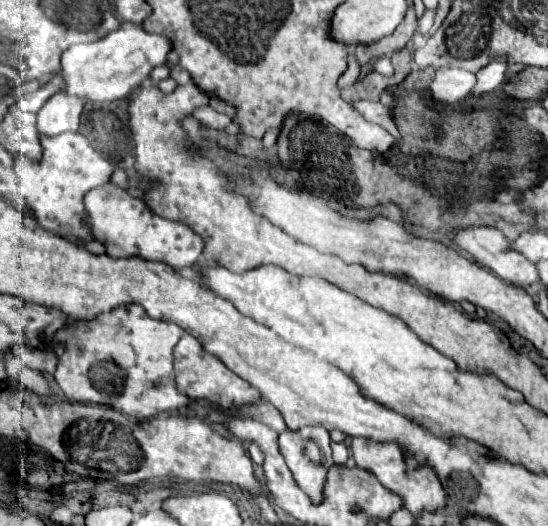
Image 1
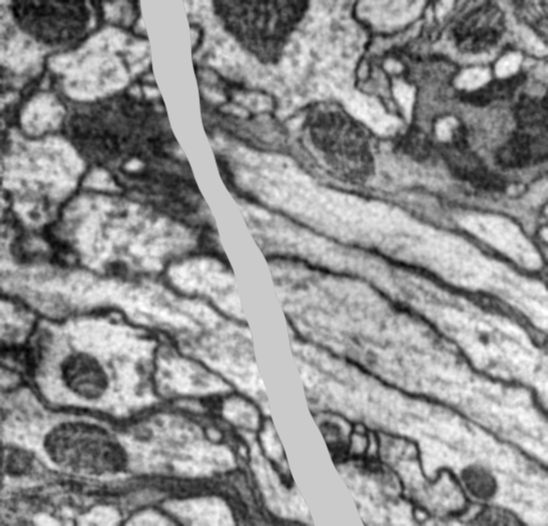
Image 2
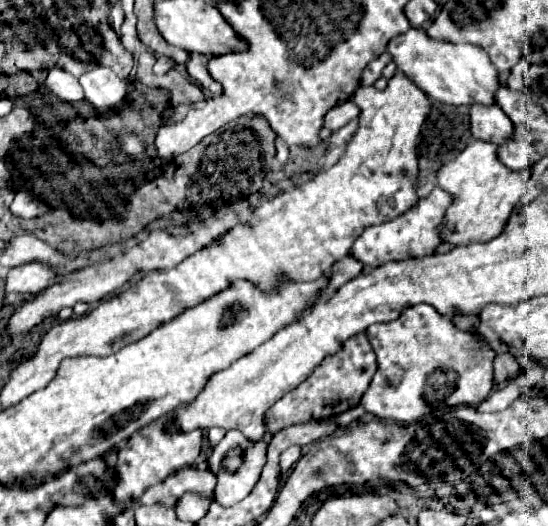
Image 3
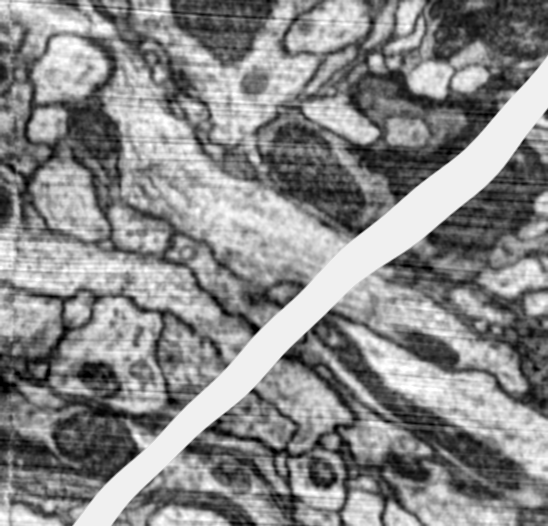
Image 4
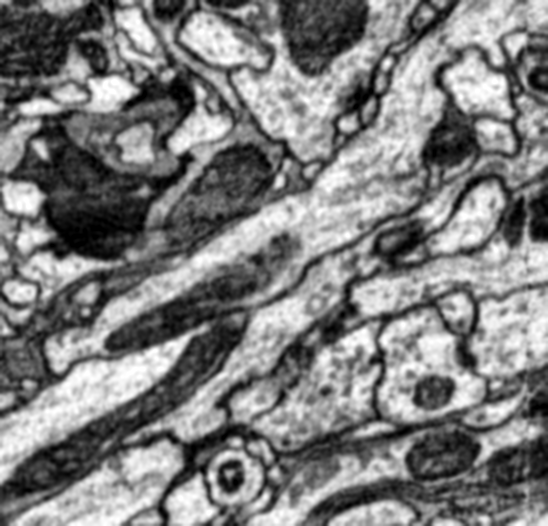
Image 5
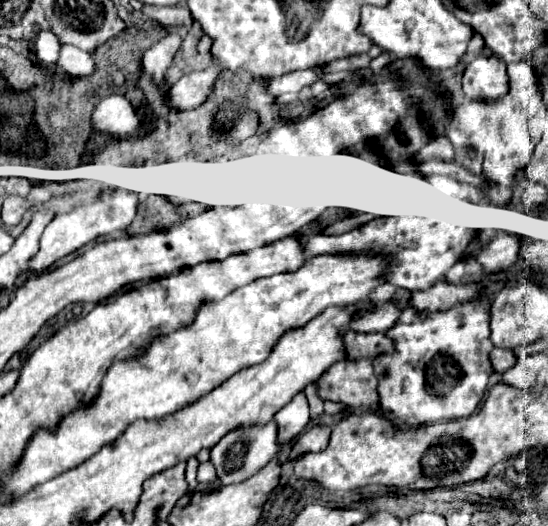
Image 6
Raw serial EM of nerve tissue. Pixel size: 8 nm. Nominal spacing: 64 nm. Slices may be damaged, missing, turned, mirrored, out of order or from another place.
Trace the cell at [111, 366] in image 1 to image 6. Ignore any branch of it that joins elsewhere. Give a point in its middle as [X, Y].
[440, 366]

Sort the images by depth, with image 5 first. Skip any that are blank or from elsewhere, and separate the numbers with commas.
5, 4, 3, 1, 2, 6

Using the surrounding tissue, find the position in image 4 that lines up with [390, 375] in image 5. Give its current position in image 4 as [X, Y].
[145, 363]

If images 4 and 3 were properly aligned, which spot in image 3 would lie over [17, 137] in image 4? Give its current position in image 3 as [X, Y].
[523, 144]

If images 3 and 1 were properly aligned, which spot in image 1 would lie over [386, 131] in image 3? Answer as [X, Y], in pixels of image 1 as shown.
[161, 131]

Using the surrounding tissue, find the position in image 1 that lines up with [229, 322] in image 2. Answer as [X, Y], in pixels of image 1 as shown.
[246, 317]

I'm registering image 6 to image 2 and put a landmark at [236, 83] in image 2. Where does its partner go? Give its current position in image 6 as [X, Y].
[330, 66]

